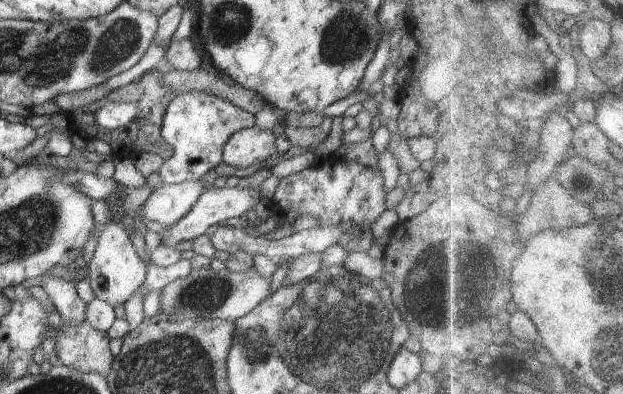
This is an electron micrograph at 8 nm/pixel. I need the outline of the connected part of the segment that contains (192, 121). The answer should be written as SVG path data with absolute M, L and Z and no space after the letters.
M202 91L181 92L165 112L162 138L172 147L173 155L165 159L159 175L163 184L183 183L201 179L222 163L225 143L238 130L255 125L255 115Z

